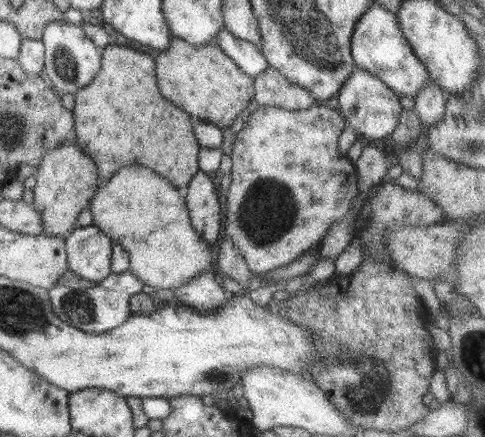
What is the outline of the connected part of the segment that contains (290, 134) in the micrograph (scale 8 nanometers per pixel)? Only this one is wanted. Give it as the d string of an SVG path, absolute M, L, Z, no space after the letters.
M316 103L306 110L282 110L276 106L257 106L254 112L250 112L247 121L243 123L242 128L234 133L234 144L232 152L229 155L231 159L230 184L226 197L226 210L224 210L224 228L222 234L224 237L232 239L234 246L238 248L239 254L244 258L246 266L254 275L263 275L265 272L270 272L274 268L280 268L284 264L292 262L298 256L302 256L312 246L319 247L322 238L328 228L334 222L340 222L342 218L346 218L347 212L350 212L355 203L357 194L357 185L348 184L348 176L355 172L352 162L337 150L338 135L345 127L346 120L338 110L328 109L323 106L323 103Z

